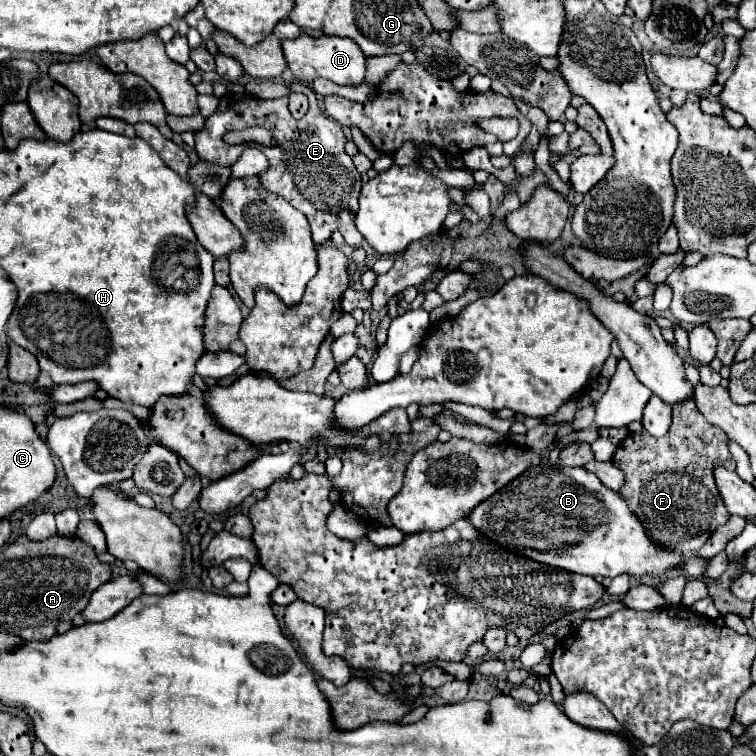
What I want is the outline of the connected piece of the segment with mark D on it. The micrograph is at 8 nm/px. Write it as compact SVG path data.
M301 33L297 39L283 39L281 41L283 55L287 61L287 67L291 69L293 77L299 83L311 83L317 77L329 79L337 85L359 85L365 77L365 55L363 51L351 41L341 37L311 37L307 33Z

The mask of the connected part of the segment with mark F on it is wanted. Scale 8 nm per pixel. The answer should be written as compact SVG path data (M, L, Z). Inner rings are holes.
M683 401L673 407L673 425L669 433L661 439L651 437L647 431L629 433L619 445L611 459L615 467L619 467L625 473L625 483L619 489L621 499L627 501L631 511L639 517L639 521L647 527L647 535L655 539L655 543L667 547L667 551L675 551L683 557L697 557L703 543L709 539L709 535L719 527L725 525L729 519L729 513L719 497L719 491L713 481L713 467L729 463L729 469L735 469L735 461L731 453L727 451L727 435L711 425L695 407L695 401Z

